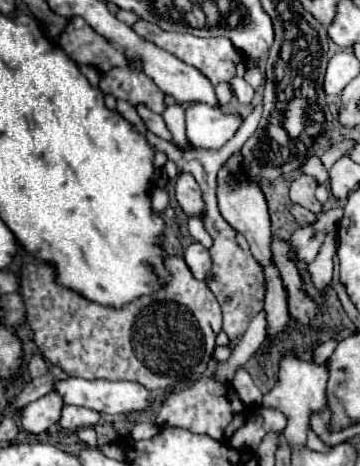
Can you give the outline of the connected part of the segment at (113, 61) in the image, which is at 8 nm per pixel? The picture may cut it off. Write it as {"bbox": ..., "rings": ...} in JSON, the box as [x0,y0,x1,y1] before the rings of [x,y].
{"bbox":[57,18,129,74],"rings":[[[71,18],[57,44],[69,54],[71,60],[75,60],[75,64],[93,66],[99,74],[129,64],[127,56],[105,38],[97,36],[83,18]]]}

